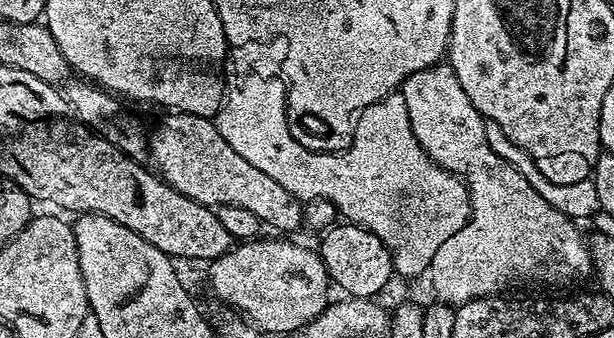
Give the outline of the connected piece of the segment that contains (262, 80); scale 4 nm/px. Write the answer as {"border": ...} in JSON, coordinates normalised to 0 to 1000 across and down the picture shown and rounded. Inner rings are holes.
{"border":[[[407,121],[397,133],[381,136],[370,160],[366,183],[366,296],[363,314],[357,320],[355,334],[347,349],[350,370],[366,411],[366,423],[373,423],[373,435],[379,435],[379,447],[386,447],[386,459],[393,459],[393,470],[401,470],[406,482],[412,482],[412,494],[422,497],[423,506],[432,506],[432,518],[440,518],[450,541],[458,541],[458,553],[464,553],[464,565],[471,565],[471,577],[477,577],[495,601],[513,589],[536,592],[550,618],[554,645],[601,680],[607,695],[614,695],[614,704],[621,707],[625,728],[635,743],[638,790],[650,820],[651,814],[656,820],[682,820],[687,808],[691,817],[702,793],[704,766],[712,754],[712,731],[718,731],[718,719],[725,719],[725,707],[731,707],[731,695],[744,695],[744,683],[751,683],[751,672],[757,672],[757,660],[767,645],[767,580],[761,562],[759,533],[739,512],[725,506],[717,488],[705,482],[705,470],[699,470],[699,459],[686,435],[686,423],[679,423],[679,399],[673,399],[673,376],[666,376],[666,328],[660,320],[660,293],[655,272],[650,269],[621,290],[619,299],[607,305],[601,320],[583,337],[581,355],[575,370],[572,423],[557,447],[498,441],[490,423],[484,423],[484,411],[477,411],[467,317],[464,240],[456,219],[453,228],[451,219],[440,216],[435,207],[435,145],[428,133],[433,130],[422,121]]]}

